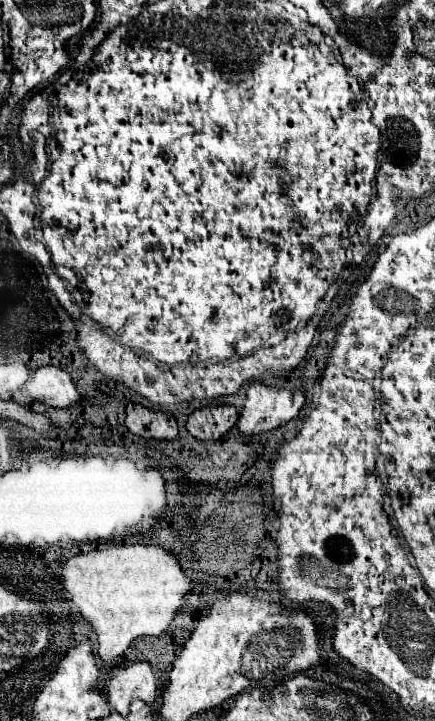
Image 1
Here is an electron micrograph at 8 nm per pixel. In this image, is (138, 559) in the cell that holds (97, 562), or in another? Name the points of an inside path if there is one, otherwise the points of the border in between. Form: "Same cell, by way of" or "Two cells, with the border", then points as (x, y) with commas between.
Same cell, by way of (117, 566)

